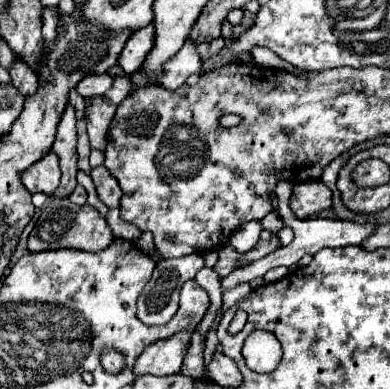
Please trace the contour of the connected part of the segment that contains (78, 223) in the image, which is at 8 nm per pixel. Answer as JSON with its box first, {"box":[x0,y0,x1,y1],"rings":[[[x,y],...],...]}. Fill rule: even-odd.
{"box":[29,198,113,252],"rings":[[[53,198],[37,218],[33,232],[29,234],[29,252],[43,250],[59,250],[59,248],[75,248],[85,252],[101,252],[113,242],[113,232],[107,226],[107,220],[89,204],[79,206],[69,198]]]}

